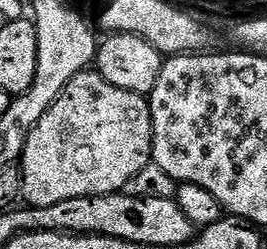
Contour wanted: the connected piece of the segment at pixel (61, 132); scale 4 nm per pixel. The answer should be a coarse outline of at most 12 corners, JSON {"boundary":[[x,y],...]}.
{"boundary":[[68,81],[20,160],[32,207],[117,195],[152,162],[147,96]]}

